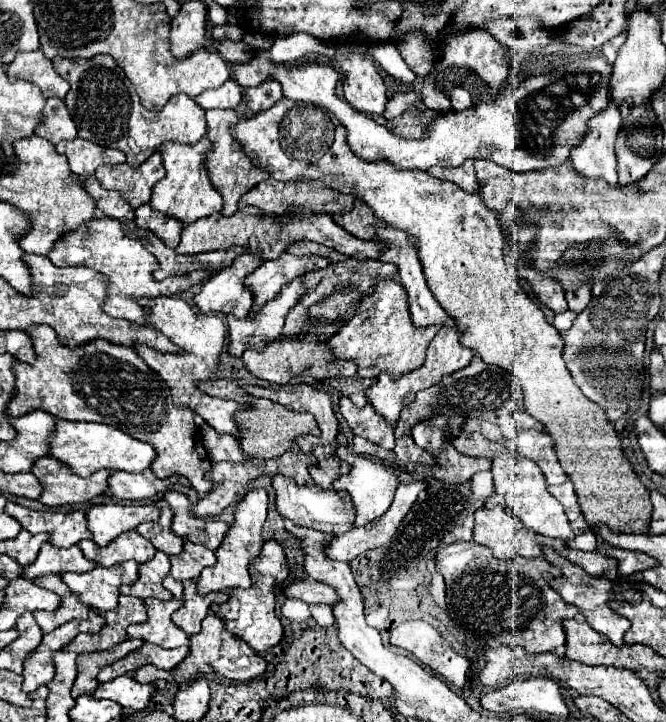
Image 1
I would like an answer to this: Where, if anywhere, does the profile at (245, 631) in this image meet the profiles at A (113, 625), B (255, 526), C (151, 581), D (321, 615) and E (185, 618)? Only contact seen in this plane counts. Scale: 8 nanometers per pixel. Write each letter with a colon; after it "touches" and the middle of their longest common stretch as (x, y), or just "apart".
A: apart
B: touches (248, 571)
C: apart
D: apart
E: touches (221, 602)

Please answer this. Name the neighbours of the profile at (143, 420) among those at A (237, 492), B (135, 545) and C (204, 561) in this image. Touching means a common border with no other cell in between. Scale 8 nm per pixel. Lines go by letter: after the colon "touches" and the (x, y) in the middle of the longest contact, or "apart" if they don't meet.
A: touches (208, 479)
B: apart
C: apart

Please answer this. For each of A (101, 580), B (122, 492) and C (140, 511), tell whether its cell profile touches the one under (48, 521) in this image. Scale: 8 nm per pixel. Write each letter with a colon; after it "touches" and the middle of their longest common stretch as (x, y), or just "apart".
A: apart
B: apart
C: touches (87, 526)

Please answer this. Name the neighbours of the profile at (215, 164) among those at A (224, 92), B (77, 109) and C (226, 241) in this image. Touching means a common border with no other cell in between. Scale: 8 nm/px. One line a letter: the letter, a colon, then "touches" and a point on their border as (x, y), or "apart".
A: touches (221, 108)
B: touches (205, 123)
C: touches (229, 215)

